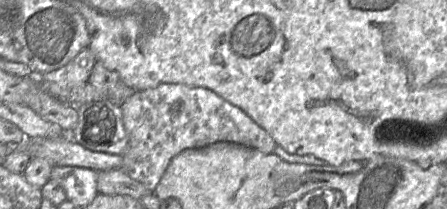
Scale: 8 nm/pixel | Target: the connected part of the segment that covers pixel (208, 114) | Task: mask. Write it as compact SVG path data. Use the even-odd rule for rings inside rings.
M161 84L135 91L121 105L121 111L129 138L122 168L151 192L155 191L173 158L184 150L232 142L273 154L277 146L274 139L242 109L202 87Z

